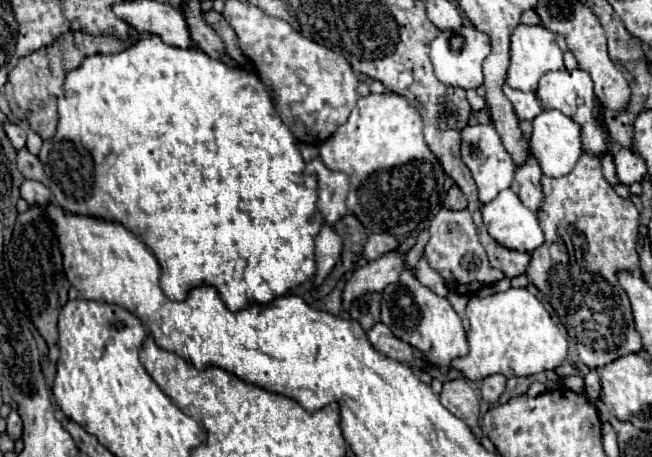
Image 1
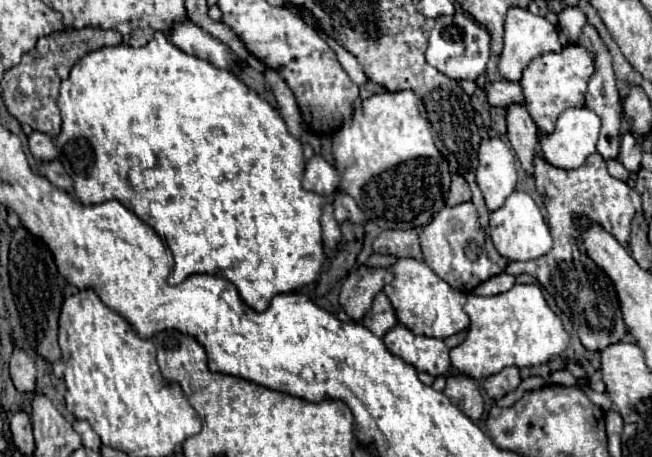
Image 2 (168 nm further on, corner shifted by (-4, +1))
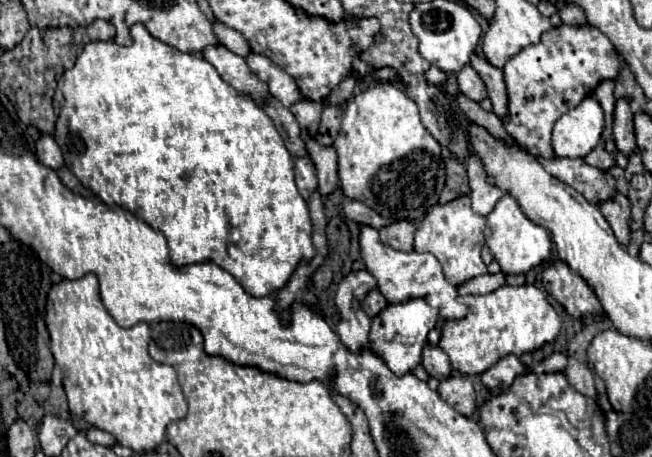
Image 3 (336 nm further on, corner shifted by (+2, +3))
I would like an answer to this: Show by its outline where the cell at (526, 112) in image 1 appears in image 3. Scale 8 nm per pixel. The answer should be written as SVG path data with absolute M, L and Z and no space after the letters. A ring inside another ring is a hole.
M470 64L464 66L464 68L458 72L458 86L460 86L460 92L462 92L464 96L468 96L470 100L482 102L482 100L488 96L482 78L478 76L478 72L476 72Z

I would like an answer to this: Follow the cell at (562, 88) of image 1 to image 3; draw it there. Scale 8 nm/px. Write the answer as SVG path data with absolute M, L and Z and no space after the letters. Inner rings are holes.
M558 26L548 32L544 32L542 40L538 44L532 44L528 48L522 48L514 58L510 58L504 66L504 82L508 88L508 106L510 106L510 116L504 120L504 126L508 134L530 154L542 156L542 158L552 158L552 144L550 144L550 134L554 122L568 110L576 108L588 94L596 90L596 86L602 80L614 80L620 70L620 62L616 56L616 50L612 42L594 26Z

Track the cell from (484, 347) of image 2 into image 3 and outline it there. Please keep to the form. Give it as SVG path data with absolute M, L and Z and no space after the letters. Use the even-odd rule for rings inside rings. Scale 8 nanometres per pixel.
M532 284L502 286L484 296L460 296L458 300L468 306L468 314L462 320L444 322L438 346L448 354L452 368L466 376L486 372L508 354L522 356L540 350L560 334L560 316Z

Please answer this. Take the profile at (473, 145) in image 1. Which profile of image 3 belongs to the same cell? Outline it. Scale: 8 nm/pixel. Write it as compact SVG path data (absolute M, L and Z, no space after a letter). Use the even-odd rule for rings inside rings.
M470 154L466 160L466 170L468 170L468 180L470 180L470 190L472 190L470 192L472 210L476 214L486 216L488 212L492 212L492 208L504 196L504 192L488 182L480 156Z

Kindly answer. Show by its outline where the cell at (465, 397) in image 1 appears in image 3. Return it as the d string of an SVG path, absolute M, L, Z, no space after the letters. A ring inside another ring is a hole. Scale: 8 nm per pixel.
M454 374L448 376L448 380L442 380L438 386L438 394L442 396L442 400L446 400L456 412L470 416L476 408L476 394L474 394L474 386L466 376Z

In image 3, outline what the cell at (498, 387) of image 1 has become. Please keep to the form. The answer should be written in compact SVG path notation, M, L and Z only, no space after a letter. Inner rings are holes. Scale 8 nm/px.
M506 356L482 374L482 384L490 390L494 388L506 390L520 372L524 372L524 364L516 356Z

